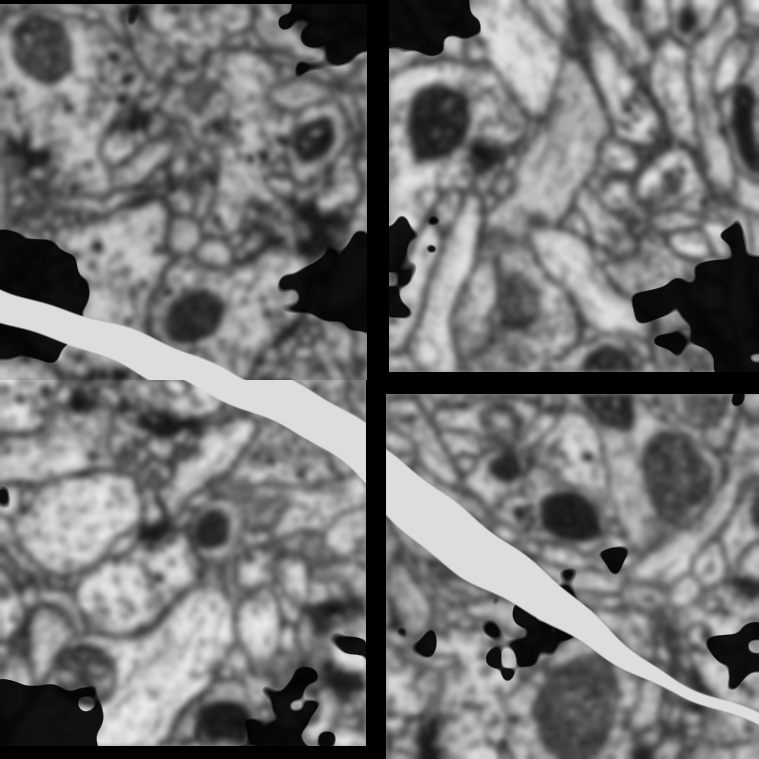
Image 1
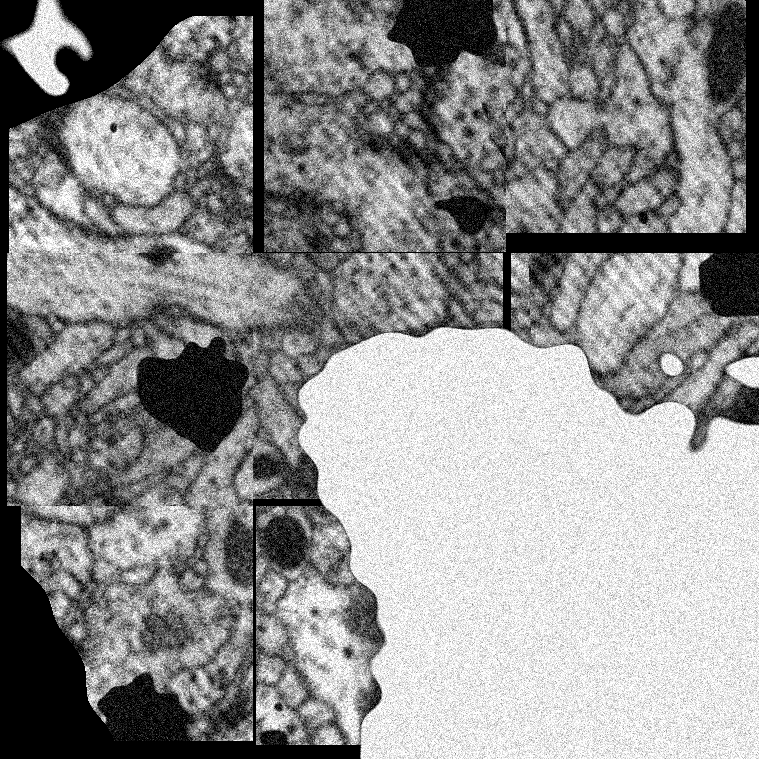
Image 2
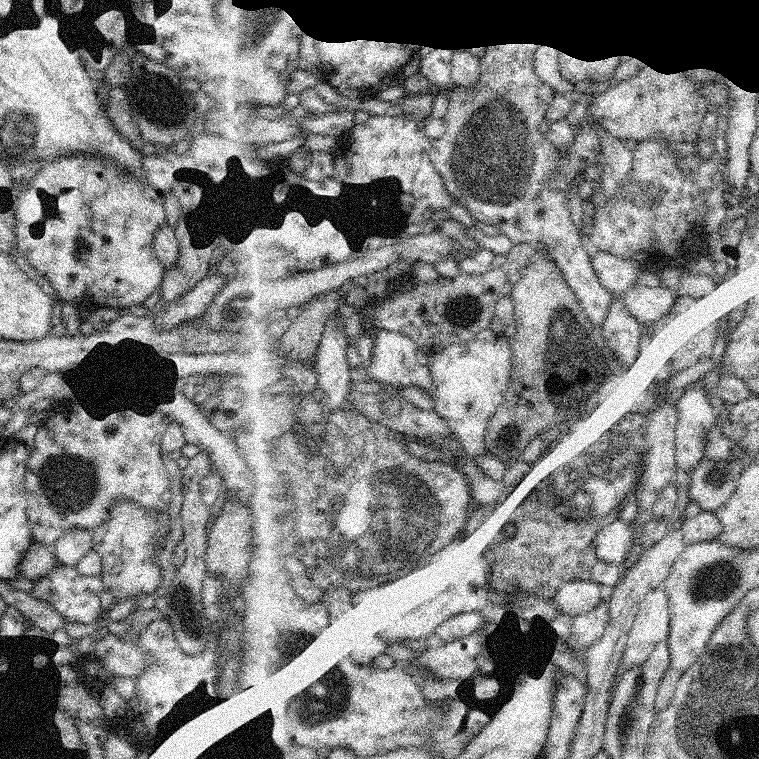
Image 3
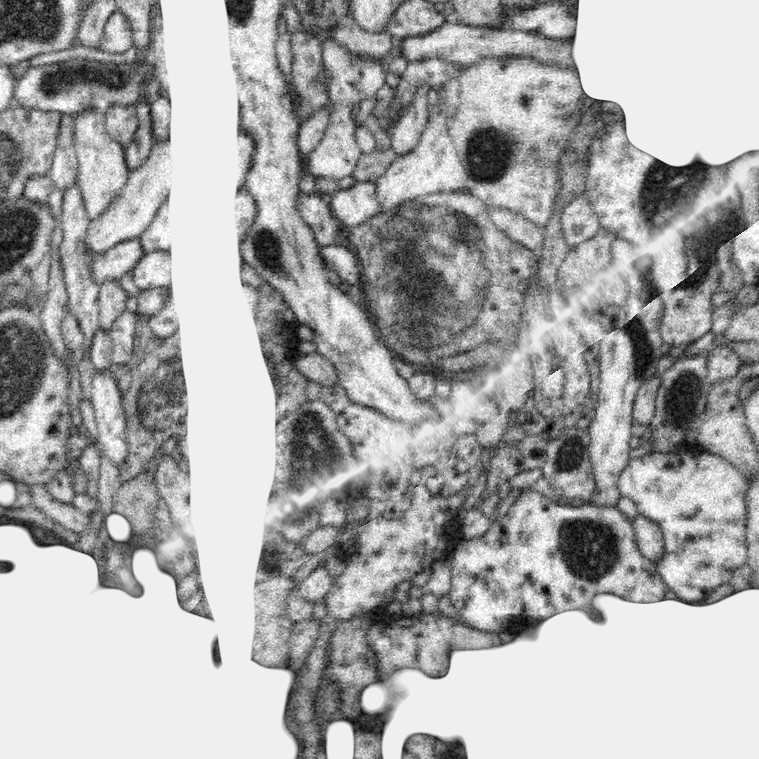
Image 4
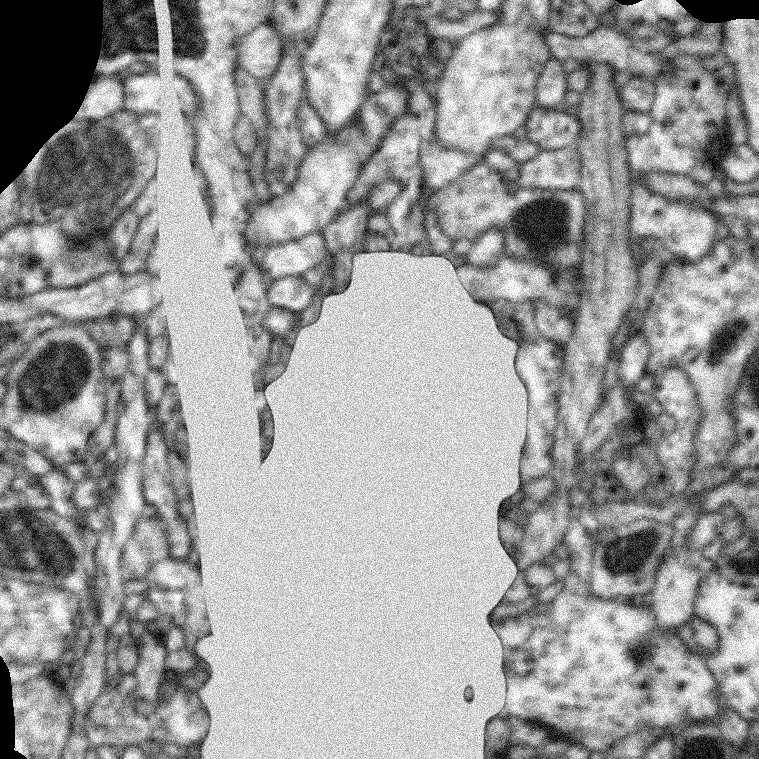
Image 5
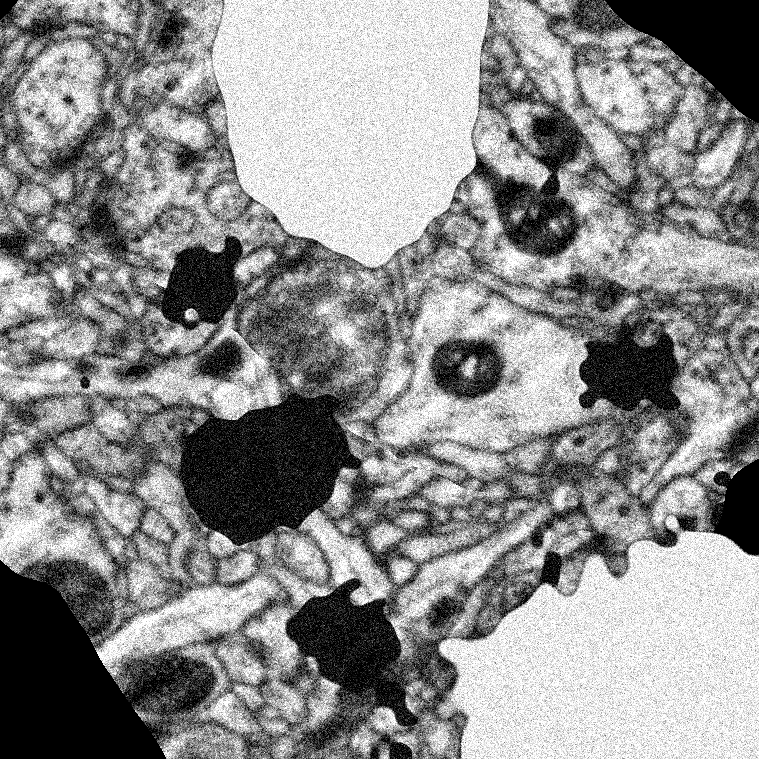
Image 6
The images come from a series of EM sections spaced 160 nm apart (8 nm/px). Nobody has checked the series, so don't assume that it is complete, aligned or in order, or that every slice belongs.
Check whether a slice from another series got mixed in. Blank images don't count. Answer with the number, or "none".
none

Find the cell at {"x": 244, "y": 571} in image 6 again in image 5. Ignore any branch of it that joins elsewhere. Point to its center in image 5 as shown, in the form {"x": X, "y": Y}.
{"x": 140, "y": 294}

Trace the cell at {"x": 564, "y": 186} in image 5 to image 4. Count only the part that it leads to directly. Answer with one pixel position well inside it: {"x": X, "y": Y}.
{"x": 434, "y": 71}

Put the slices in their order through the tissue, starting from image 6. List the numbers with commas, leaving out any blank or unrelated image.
6, 4, 5, 3, 1, 2

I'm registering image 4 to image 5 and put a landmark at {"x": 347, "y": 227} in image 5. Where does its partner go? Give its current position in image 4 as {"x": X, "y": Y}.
{"x": 272, "y": 191}

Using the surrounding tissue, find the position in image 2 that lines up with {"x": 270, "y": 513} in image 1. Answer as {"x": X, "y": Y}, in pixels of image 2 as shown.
{"x": 202, "y": 287}

